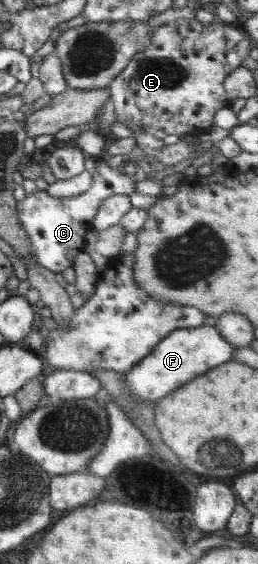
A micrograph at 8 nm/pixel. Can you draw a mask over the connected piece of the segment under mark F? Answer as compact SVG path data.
M207 324L196 328L176 329L166 335L137 365L122 374L134 398L155 403L163 395L189 383L197 375L232 360L236 347L221 337L217 328Z

